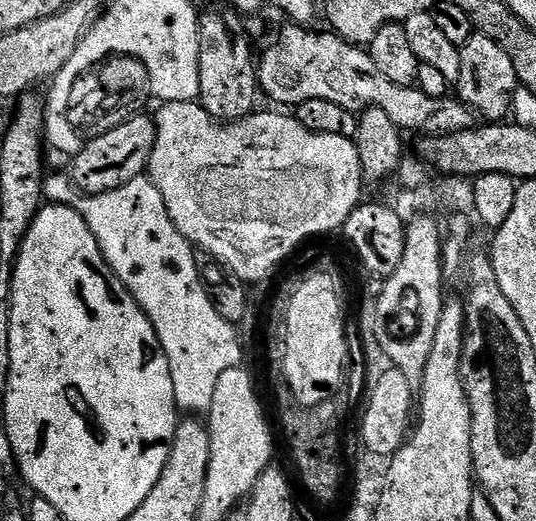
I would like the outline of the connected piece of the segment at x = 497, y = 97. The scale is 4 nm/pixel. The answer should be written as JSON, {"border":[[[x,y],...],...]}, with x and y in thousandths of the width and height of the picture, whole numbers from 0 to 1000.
{"border":[[[881,65],[871,79],[856,92],[856,152],[853,167],[853,190],[858,200],[879,209],[888,225],[894,223],[901,234],[938,234],[948,228],[950,217],[955,213],[961,196],[961,175],[970,169],[970,157],[965,150],[965,134],[957,134],[957,119],[950,111],[950,104],[942,104],[942,96],[927,81],[920,81],[920,73]]]}

